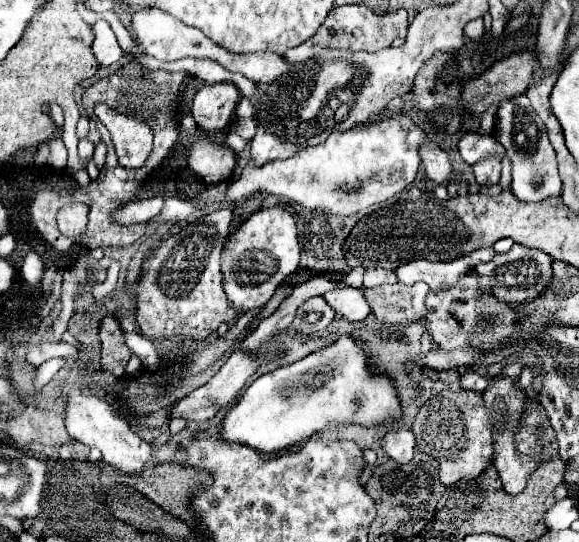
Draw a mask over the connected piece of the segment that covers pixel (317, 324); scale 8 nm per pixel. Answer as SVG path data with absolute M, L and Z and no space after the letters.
M311 297L297 309L289 329L293 333L311 335L315 331L325 329L333 321L333 317L335 317L335 311L325 303L323 297Z

